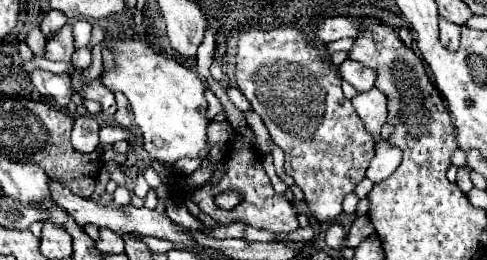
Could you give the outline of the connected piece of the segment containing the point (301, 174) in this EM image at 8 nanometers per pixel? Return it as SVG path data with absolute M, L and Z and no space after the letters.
M278 26L274 30L246 30L238 36L236 54L236 82L238 90L248 98L252 110L266 124L272 140L286 154L286 174L302 188L306 206L316 220L334 220L342 212L346 194L364 180L366 168L374 156L376 138L364 128L352 102L342 94L336 68L326 54L326 46L312 42L306 32L294 26Z

